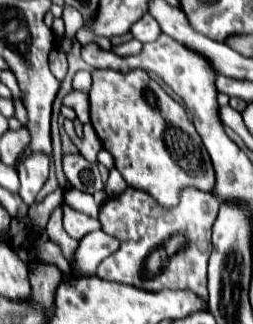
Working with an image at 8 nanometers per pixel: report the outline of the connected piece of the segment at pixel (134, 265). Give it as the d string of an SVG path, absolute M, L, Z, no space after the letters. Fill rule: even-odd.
M127 187L127 191L123 191L121 195L109 197L99 209L101 227L107 235L119 239L119 249L99 263L97 277L115 281L115 283L133 285L133 287L147 289L147 291L163 291L163 289L195 291L195 295L199 295L203 301L207 301L207 261L211 255L211 229L217 219L217 211L219 211L219 201L211 193L199 191L197 187L183 189L181 201L175 207L159 207L159 203L155 203L155 199L151 199L151 195L147 195L145 191ZM153 251L161 253L161 267L157 273L151 273L145 267L145 263Z

